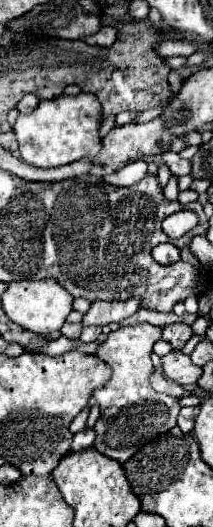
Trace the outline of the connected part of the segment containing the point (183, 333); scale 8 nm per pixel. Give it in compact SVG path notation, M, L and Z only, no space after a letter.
M168 324L164 328L162 340L166 340L172 346L172 350L180 350L190 340L190 336L192 336L190 326L186 326L186 324Z

